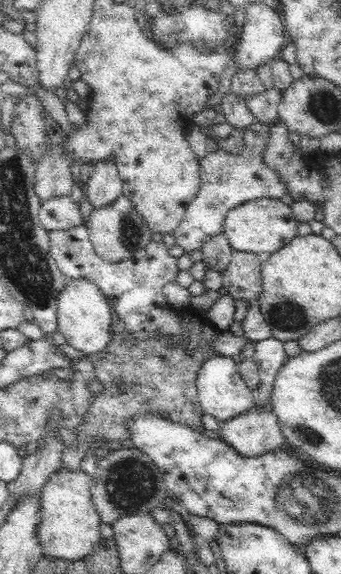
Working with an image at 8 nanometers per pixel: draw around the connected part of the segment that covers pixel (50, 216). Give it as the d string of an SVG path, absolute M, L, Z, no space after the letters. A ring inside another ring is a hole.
M61 196L43 201L40 206L39 219L47 233L65 232L84 224L79 208L70 196Z

